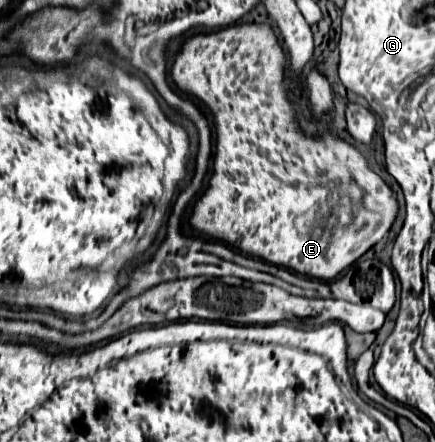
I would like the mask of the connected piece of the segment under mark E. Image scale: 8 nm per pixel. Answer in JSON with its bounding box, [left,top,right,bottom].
[172,24,398,280]

